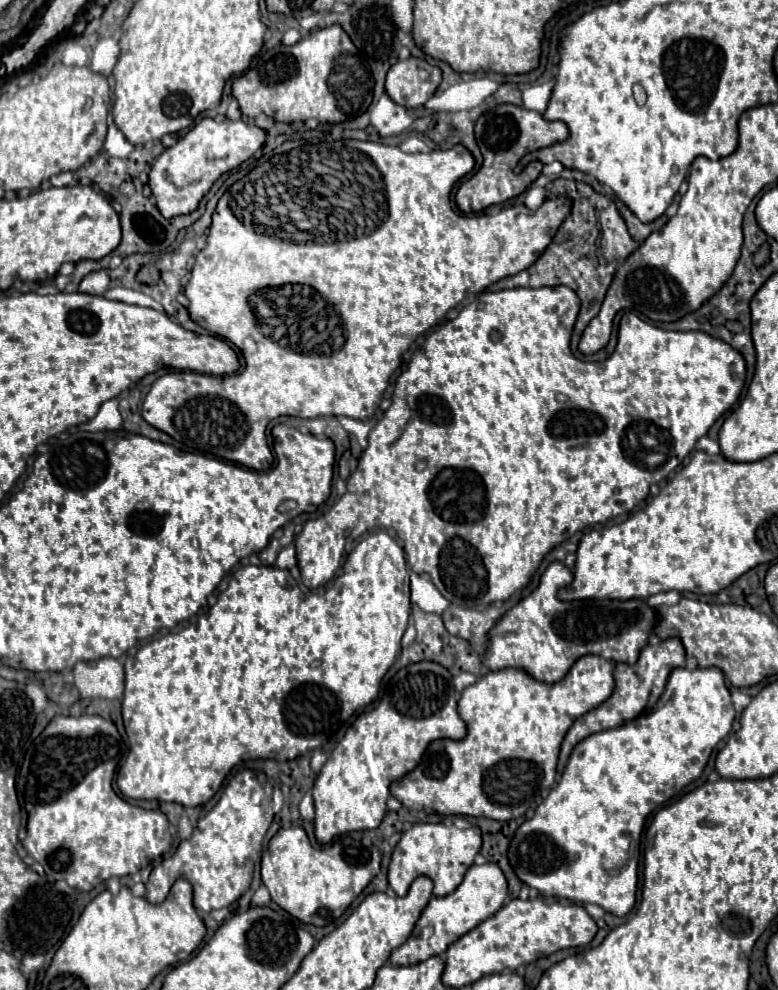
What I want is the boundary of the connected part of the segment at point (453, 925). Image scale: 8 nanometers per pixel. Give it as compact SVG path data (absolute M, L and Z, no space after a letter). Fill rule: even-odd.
M495 863L471 865L465 873L465 879L453 893L445 897L431 897L429 905L423 909L417 921L415 927L417 931L413 929L411 937L391 953L389 961L393 965L413 965L433 955L445 953L453 941L457 941L467 931L483 923L483 919L489 919L495 911L499 911L499 907L505 905L505 899L507 899L507 881L503 871Z

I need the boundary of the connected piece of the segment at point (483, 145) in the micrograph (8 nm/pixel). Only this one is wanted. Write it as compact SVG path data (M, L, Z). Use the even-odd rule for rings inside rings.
M499 105L493 111L483 113L475 125L475 137L477 137L477 145L483 153L483 165L471 179L461 183L461 187L457 189L455 203L457 203L459 211L477 213L491 205L497 205L497 203L503 203L507 199L521 195L535 179L527 179L529 177L527 173L515 175L509 167L515 167L525 153L565 141L567 135L569 135L569 131L567 131L565 123L547 121L541 113L529 111L525 107ZM503 163L507 163L507 165L503 165Z

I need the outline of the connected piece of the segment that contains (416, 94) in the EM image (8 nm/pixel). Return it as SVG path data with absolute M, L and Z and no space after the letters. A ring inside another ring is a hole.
M409 57L391 65L385 91L395 103L411 109L423 105L435 93L439 83L441 69L437 65L431 65L425 59Z

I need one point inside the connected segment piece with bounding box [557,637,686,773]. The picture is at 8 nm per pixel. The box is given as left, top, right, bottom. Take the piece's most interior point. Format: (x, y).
(637, 687)

